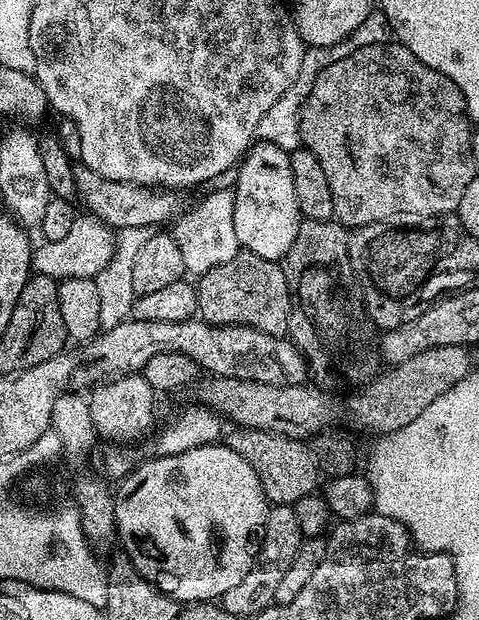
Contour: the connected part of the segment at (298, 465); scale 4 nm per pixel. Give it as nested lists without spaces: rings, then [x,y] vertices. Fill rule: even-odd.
[[[234,428],[224,438],[225,445],[235,450],[248,464],[262,485],[267,503],[275,506],[293,506],[296,500],[315,493],[319,489],[320,471],[305,441],[289,438],[283,434],[273,434],[267,430]],[[318,486],[318,487],[317,487]]]

